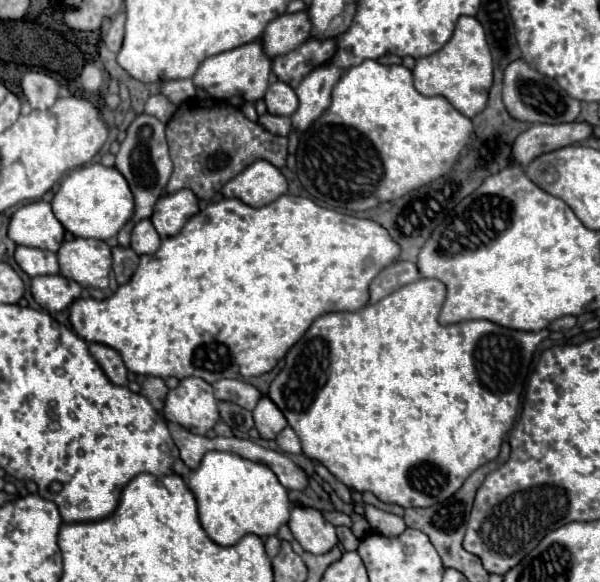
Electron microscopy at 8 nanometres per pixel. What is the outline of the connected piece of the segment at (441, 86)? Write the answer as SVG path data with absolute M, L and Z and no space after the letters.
M461 16L455 24L449 42L441 50L425 58L419 58L413 68L413 76L415 76L415 88L421 94L445 96L467 118L477 116L485 108L493 84L493 60L483 26L477 22L477 18Z

